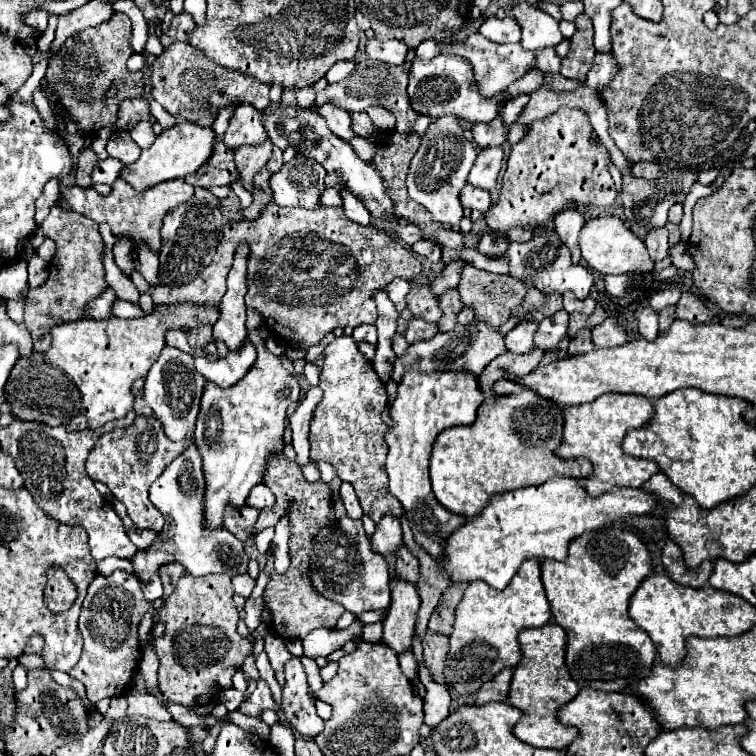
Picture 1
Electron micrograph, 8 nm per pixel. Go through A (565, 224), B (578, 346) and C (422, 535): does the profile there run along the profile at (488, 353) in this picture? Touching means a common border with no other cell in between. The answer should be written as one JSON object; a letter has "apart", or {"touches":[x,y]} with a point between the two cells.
{"A":"apart","B":"apart","C":{"touches":[437,371]}}

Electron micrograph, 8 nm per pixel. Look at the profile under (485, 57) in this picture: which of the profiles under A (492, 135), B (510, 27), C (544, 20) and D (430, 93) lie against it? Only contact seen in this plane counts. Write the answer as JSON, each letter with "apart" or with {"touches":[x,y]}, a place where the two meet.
{"A":"apart","B":{"touches":[496,42]},"C":{"touches":[532,50]},"D":{"touches":[472,74]}}

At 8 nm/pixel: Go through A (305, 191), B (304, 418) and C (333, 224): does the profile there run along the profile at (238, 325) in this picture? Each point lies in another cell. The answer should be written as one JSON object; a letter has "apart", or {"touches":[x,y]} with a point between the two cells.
{"A":"apart","B":"apart","C":{"touches":[245,275]}}

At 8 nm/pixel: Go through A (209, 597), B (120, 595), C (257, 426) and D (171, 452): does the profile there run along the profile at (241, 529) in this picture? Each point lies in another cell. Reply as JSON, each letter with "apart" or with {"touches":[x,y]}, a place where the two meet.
{"A":"apart","B":"apart","C":{"touches":[231,508]},"D":"apart"}

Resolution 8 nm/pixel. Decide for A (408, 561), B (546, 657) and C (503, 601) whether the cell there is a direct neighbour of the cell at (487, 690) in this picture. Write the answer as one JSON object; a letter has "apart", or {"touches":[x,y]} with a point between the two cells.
{"A":"apart","B":{"touches":[509,685]},"C":{"touches":[491,678]}}

